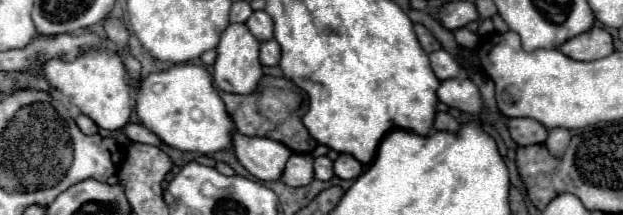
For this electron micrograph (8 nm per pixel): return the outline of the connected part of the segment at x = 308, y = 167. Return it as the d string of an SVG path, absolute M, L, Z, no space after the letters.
M291 154L285 164L281 182L287 186L305 186L313 180L313 156L311 154Z

